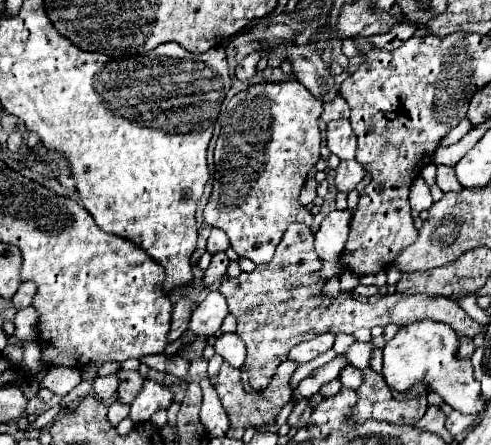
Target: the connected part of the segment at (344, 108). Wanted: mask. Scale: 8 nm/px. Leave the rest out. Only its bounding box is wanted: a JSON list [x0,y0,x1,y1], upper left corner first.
[321,96,350,124]

